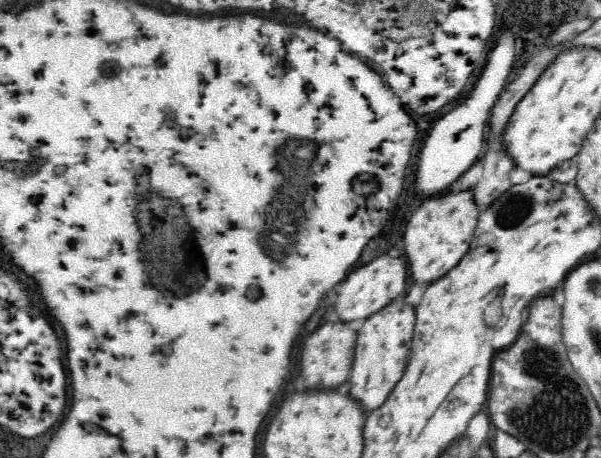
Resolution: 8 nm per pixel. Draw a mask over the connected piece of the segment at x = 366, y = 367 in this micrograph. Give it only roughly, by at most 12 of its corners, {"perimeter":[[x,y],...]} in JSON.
{"perimeter":[[394,299],[358,331],[352,397],[378,409],[404,375],[415,307]]}

